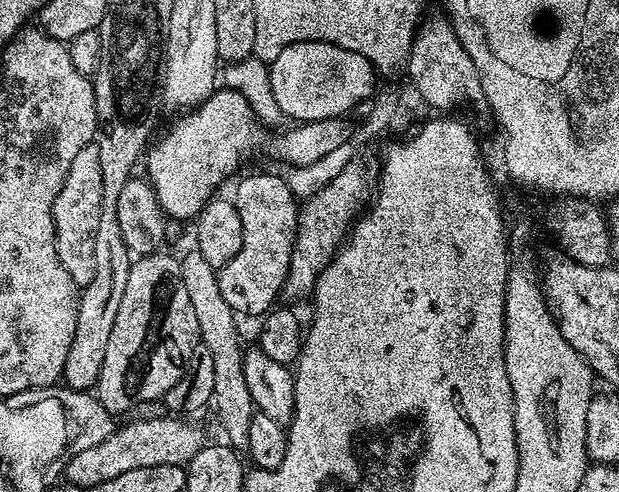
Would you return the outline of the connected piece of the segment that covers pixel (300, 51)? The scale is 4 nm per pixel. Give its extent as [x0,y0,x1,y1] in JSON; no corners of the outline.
[268,41,379,123]

